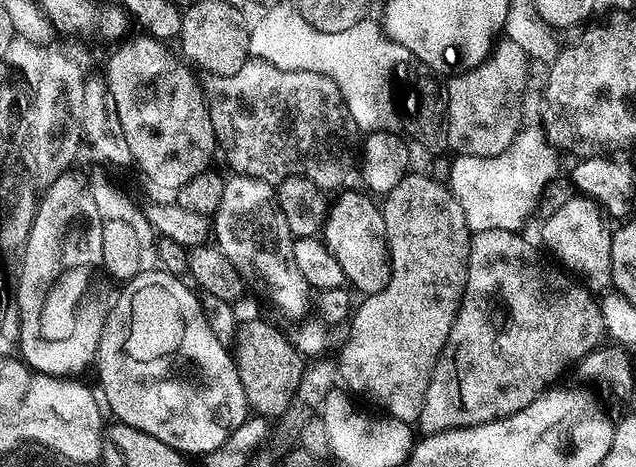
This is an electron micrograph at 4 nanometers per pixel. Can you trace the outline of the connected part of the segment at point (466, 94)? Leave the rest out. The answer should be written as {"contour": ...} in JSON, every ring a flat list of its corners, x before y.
{"contour":[[504,39,495,46,492,56,477,68,451,76,447,80,450,82,446,85,446,93,444,89,446,134,450,149,455,154,463,157,495,157,519,140,520,130,524,125,521,117,522,96,526,93,526,64,528,64,528,58,520,47,520,43]]}

